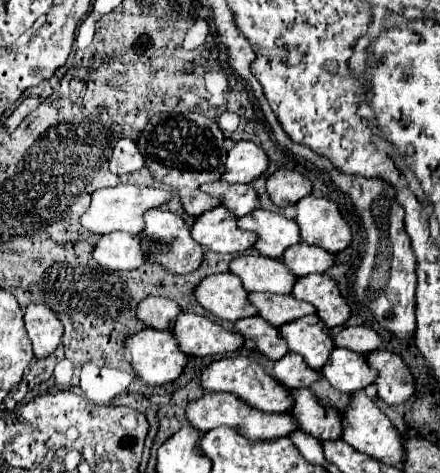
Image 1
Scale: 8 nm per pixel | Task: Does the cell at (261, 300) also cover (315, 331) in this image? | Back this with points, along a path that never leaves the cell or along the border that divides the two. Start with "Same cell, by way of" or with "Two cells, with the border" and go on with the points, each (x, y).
Two cells, with the border (279, 328), (282, 327), (282, 325), (285, 325), (286, 323), (291, 323), (292, 321), (296, 321), (296, 319), (300, 319), (300, 317), (315, 314)

